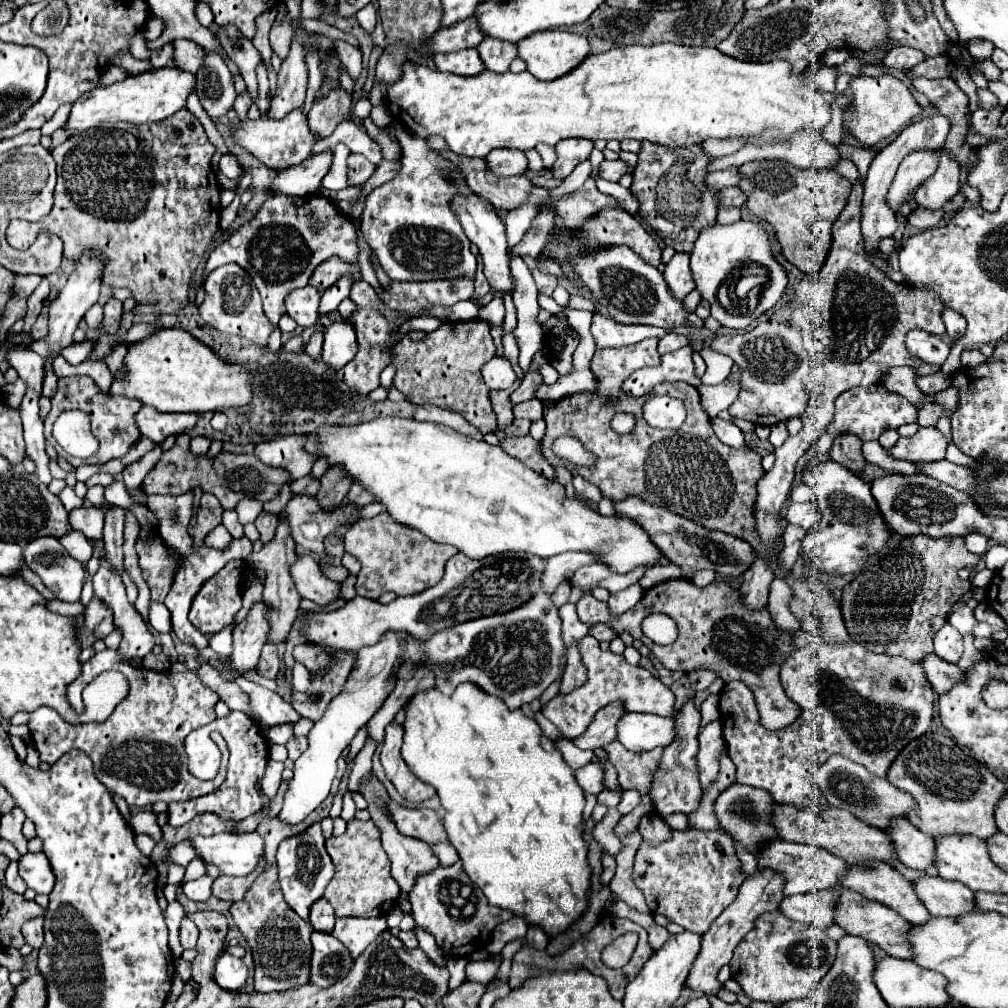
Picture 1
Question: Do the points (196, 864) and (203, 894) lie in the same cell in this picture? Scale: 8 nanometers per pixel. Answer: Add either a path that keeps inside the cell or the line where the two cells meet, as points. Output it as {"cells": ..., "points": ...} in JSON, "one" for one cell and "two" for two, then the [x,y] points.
{"cells":"two","points":[[182,885],[184,885],[186,882],[207,875]]}

